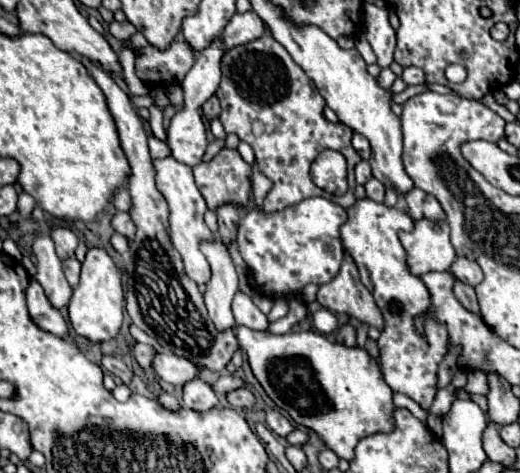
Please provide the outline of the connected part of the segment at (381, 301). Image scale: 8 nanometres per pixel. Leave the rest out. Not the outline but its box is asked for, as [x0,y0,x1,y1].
[341,199,449,411]

